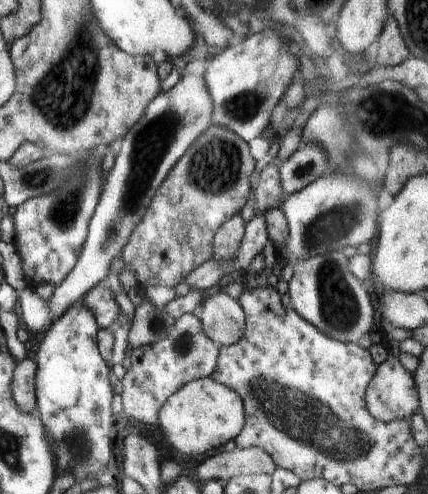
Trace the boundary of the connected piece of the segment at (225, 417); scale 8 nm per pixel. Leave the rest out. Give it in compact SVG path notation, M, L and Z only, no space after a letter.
M212 376L184 384L174 395L171 395L167 402L158 412L158 424L167 436L167 442L183 456L199 456L207 454L229 440L236 440L245 422L244 404L240 396L224 384L217 382Z

